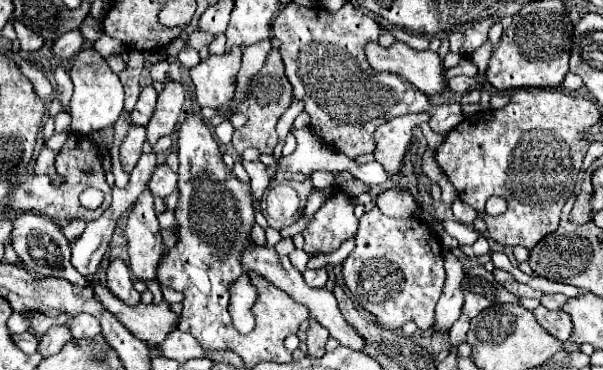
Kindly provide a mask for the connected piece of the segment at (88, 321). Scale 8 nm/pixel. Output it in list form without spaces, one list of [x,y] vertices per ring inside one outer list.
[[[80,314],[80,316],[74,316],[68,324],[70,332],[74,338],[94,338],[96,334],[100,334],[100,324],[94,316],[90,314]]]

